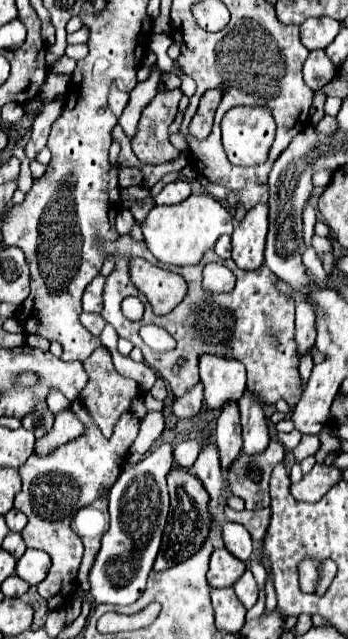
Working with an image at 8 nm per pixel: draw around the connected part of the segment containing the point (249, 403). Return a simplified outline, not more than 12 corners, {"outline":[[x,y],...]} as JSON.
{"outline":[[245,391],[241,413],[243,453],[263,453],[269,445],[261,401]]}

